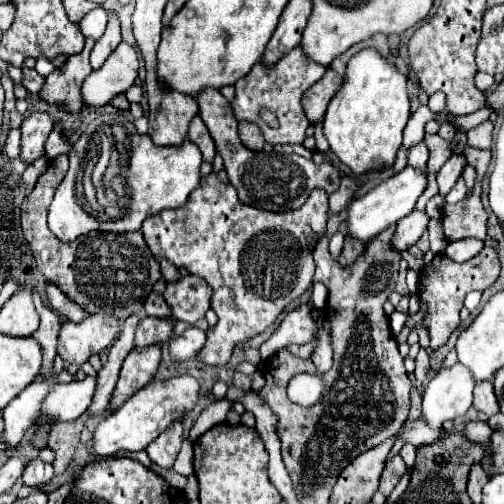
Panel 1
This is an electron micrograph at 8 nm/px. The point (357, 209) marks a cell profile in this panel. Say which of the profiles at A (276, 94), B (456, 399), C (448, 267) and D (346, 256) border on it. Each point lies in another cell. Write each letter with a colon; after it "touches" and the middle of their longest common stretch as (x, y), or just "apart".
A: apart
B: apart
C: apart
D: touches (356, 238)

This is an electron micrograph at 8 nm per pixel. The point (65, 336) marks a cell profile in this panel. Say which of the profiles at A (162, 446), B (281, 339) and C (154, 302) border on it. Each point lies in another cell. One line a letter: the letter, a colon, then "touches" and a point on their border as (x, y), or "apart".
A: apart
B: apart
C: apart

